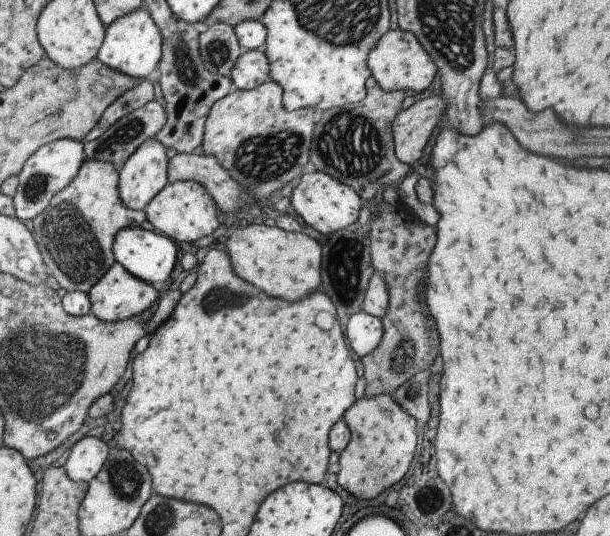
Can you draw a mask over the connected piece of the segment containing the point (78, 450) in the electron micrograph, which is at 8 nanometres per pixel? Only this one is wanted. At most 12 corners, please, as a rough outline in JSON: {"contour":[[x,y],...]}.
{"contour":[[84,436],[71,445],[62,466],[88,483],[106,459],[107,439]]}

